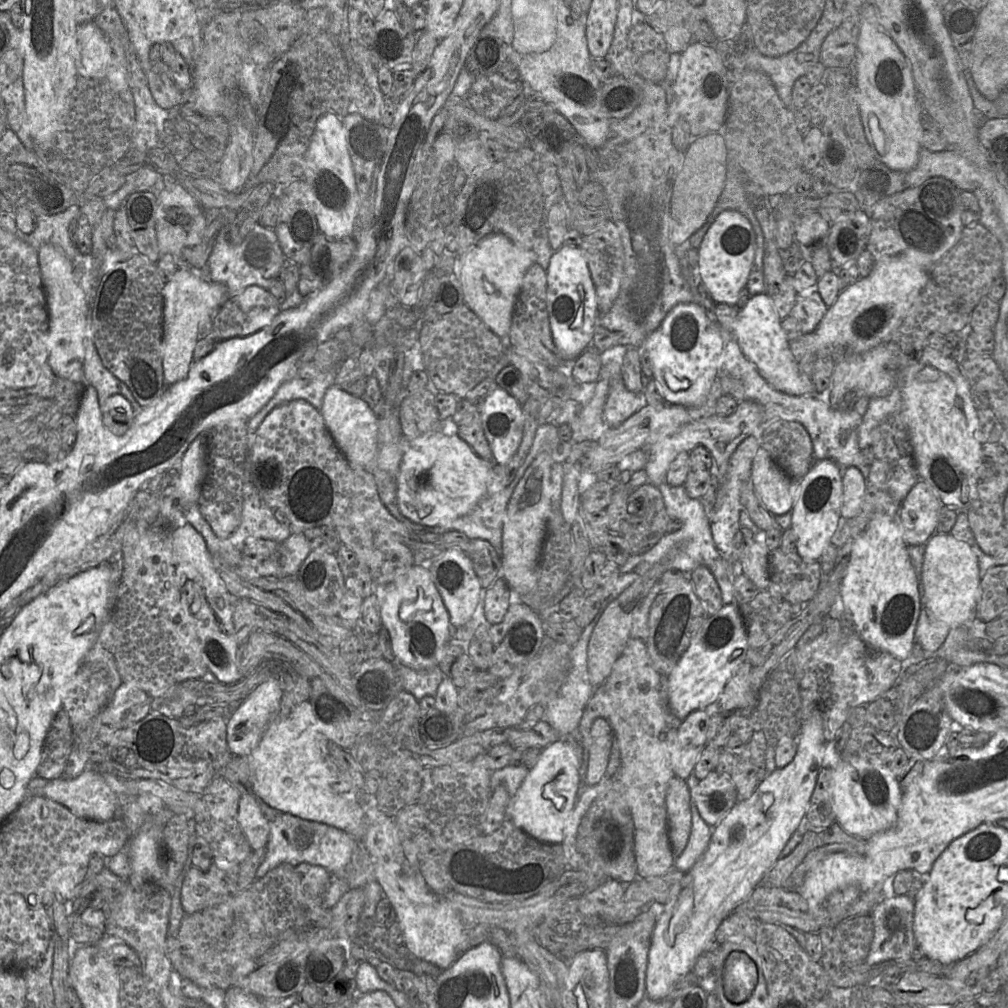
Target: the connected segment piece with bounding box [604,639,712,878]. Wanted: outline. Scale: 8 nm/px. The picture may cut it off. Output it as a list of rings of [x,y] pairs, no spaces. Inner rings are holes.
[[[629,640],[604,686],[609,698],[608,722],[621,754],[619,777],[633,819],[638,877],[662,876],[673,869],[687,873],[707,849],[712,828],[697,810],[695,794],[699,779],[691,774],[686,779],[691,794],[691,831],[685,849],[675,857],[669,839],[666,792],[669,781],[675,777],[671,755],[682,720],[669,707],[667,679],[653,666],[644,640]]]

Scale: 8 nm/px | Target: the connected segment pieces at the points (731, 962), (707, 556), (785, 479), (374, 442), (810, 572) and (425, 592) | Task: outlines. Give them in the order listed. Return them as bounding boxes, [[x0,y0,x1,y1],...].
[[723,952,758,1003],[658,483,736,604],[751,447,797,515],[321,385,379,467],[769,549,823,604],[375,564,452,670]]

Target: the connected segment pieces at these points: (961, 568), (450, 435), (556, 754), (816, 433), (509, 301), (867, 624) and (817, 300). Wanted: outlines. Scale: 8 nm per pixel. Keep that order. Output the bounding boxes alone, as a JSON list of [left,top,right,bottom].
[[921,533,980,627],[397,421,492,527],[508,739,581,844],[720,332,870,479],[459,233,536,341],[840,515,920,662],[790,287,827,335]]

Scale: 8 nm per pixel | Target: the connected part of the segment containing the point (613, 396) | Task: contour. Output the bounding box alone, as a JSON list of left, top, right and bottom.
[603,378,646,427]

